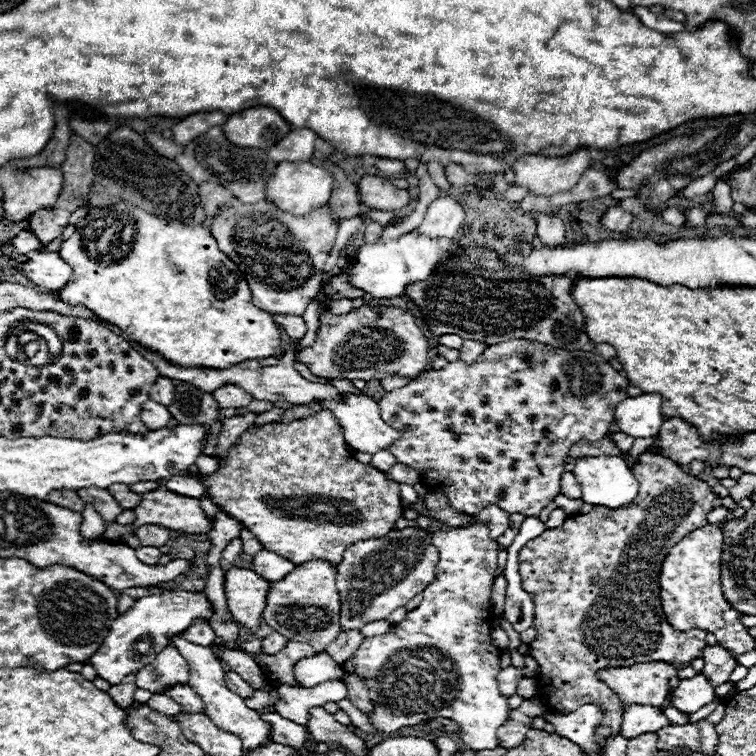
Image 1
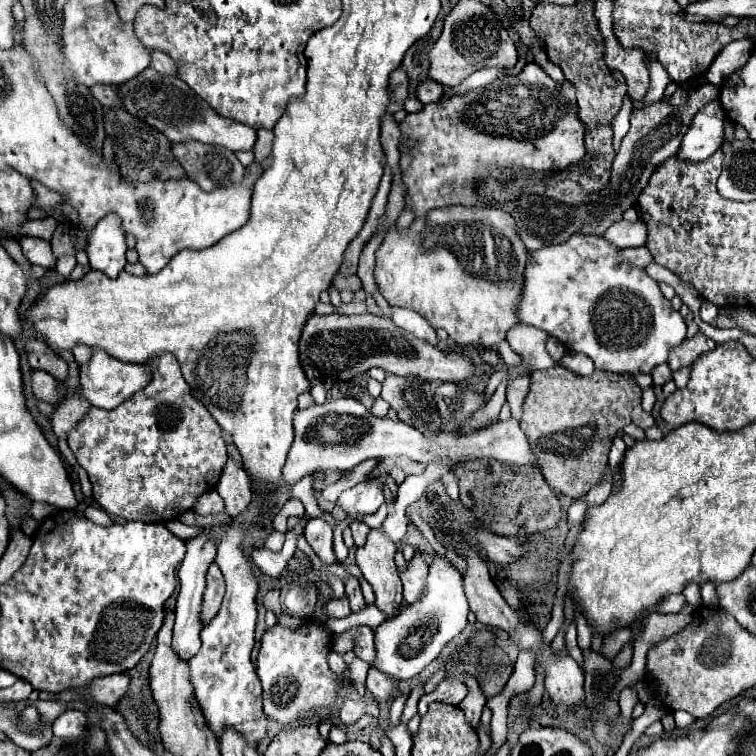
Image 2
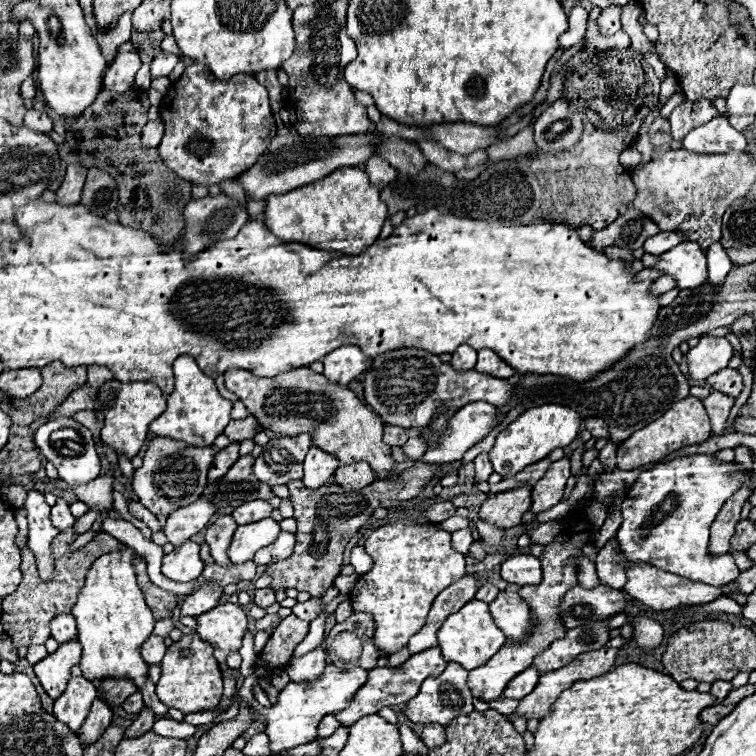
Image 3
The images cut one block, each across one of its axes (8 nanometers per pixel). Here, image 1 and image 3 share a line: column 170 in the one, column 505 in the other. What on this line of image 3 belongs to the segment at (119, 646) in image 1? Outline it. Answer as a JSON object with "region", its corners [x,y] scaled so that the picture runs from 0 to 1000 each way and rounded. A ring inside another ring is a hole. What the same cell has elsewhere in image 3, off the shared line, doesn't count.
{"region":[[[661,783],[653,796],[648,796],[648,812],[653,815],[656,828],[669,839],[672,847],[690,847],[701,831],[701,804],[683,783]]]}

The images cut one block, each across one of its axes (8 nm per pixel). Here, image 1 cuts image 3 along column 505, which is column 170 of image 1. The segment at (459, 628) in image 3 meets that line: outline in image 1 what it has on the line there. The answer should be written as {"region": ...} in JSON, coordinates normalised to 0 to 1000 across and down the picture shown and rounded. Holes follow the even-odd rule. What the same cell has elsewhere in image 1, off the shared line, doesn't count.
{"region":[[[241,836],[238,839],[228,839],[222,844],[225,852],[233,854],[233,860],[246,870],[249,876],[249,884],[251,884],[251,902],[249,907],[254,913],[259,913],[259,918],[265,918],[267,929],[270,929],[270,942],[278,947],[280,955],[286,955],[286,960],[291,960],[294,966],[302,966],[304,971],[312,971],[320,981],[323,981],[323,997],[328,992],[336,992],[339,987],[349,987],[354,984],[354,971],[357,971],[357,958],[344,952],[341,942],[339,939],[331,939],[325,934],[325,929],[302,913],[299,902],[296,902],[296,884],[291,878],[291,873],[280,865],[280,857],[278,854],[265,854],[265,852],[254,852],[249,847],[241,844]]]}

